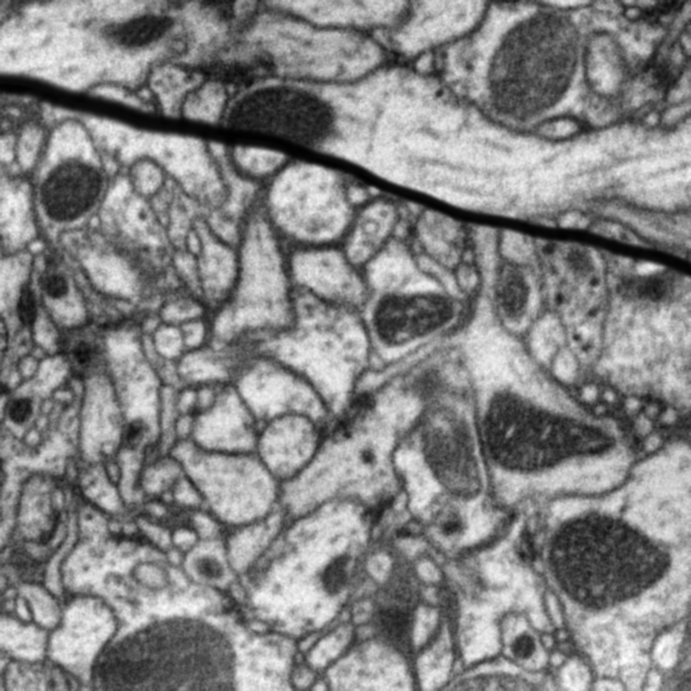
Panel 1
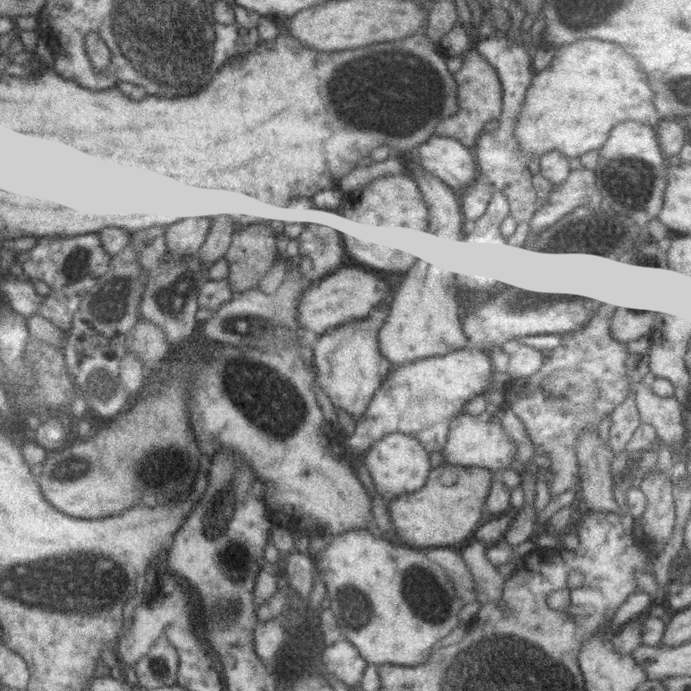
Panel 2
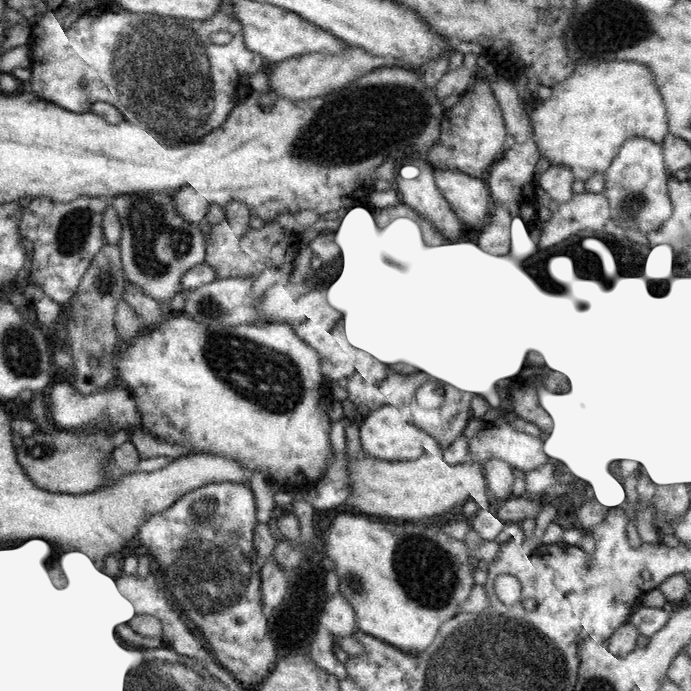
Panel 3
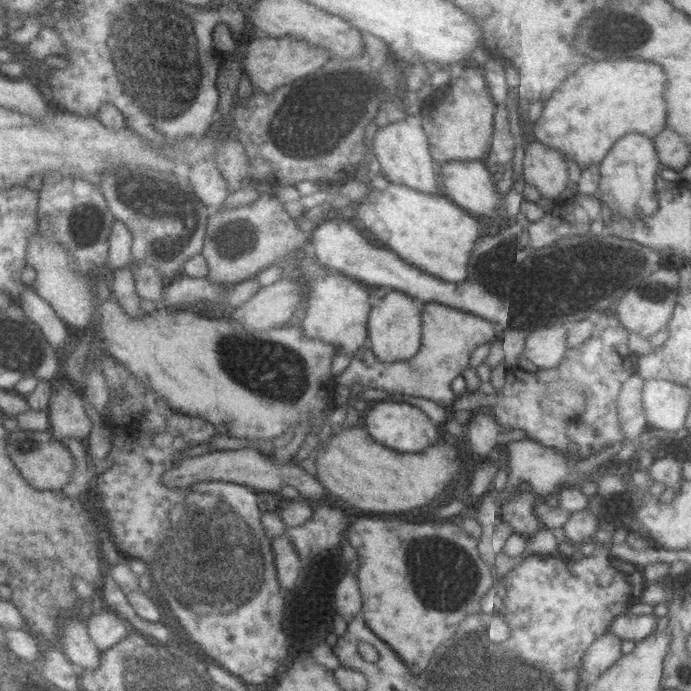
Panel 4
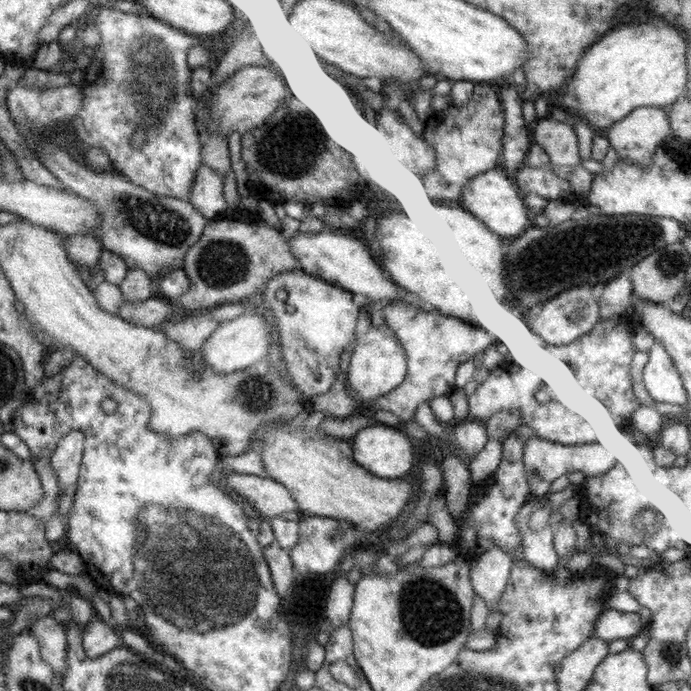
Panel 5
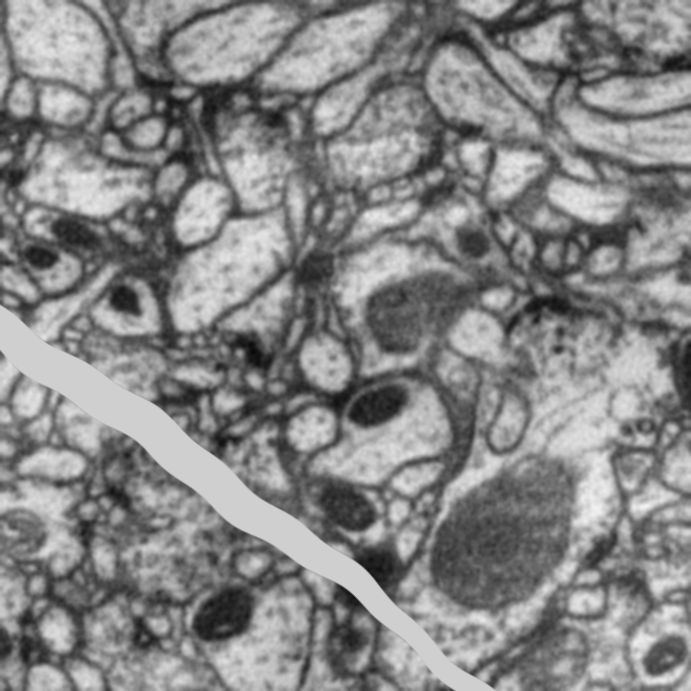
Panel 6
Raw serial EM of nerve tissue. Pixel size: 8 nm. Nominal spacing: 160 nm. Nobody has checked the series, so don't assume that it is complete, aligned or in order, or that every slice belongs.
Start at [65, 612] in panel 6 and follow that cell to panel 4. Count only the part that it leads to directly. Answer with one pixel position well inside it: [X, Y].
[636, 627]

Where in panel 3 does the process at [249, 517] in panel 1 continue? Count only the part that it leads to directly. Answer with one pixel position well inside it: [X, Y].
[442, 479]

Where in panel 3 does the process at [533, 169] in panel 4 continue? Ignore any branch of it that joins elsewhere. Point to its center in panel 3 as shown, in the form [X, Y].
[558, 181]

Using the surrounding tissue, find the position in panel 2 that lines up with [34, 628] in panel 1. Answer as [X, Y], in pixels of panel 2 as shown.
[652, 652]

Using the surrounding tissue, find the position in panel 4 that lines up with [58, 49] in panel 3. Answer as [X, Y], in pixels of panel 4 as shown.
[66, 45]

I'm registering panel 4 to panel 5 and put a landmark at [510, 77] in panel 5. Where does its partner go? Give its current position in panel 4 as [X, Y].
[499, 73]

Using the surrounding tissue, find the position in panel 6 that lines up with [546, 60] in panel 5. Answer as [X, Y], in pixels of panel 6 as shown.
[167, 51]

